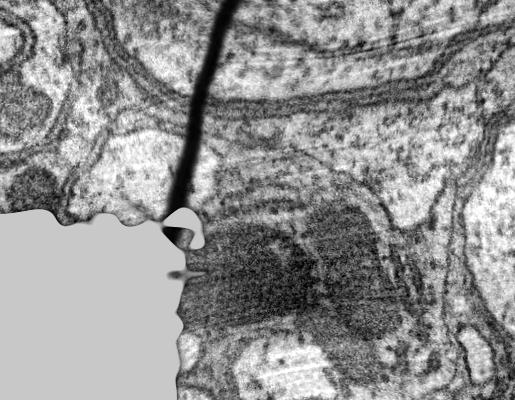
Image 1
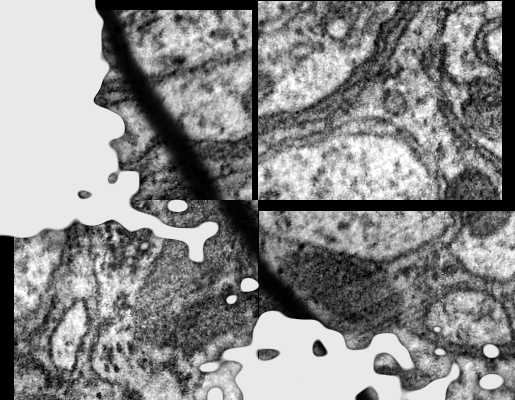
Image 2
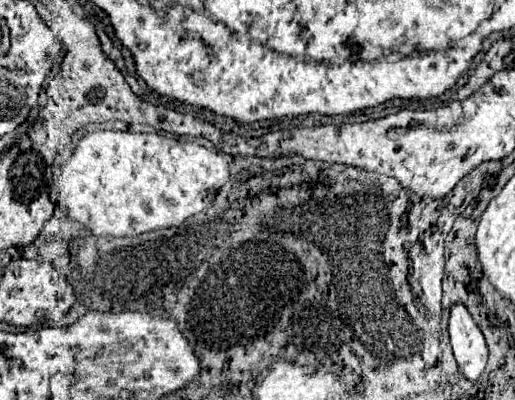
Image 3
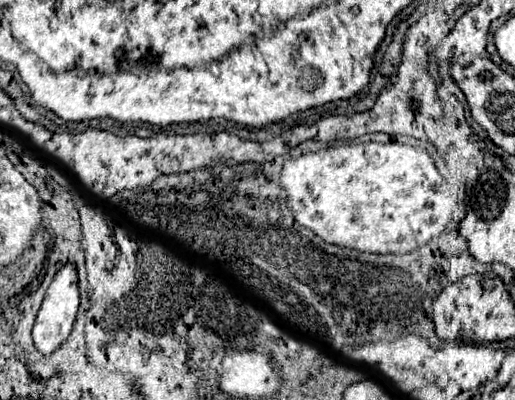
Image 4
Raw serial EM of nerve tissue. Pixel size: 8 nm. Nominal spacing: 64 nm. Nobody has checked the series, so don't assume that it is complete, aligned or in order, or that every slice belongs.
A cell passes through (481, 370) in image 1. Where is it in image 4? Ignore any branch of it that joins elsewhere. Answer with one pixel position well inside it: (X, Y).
(54, 322)

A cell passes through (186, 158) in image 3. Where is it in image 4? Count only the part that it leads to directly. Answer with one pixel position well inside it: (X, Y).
(385, 198)

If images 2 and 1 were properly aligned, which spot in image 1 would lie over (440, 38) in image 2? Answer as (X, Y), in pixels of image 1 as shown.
(65, 31)

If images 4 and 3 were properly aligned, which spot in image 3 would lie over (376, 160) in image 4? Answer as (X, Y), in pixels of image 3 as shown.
(138, 148)

